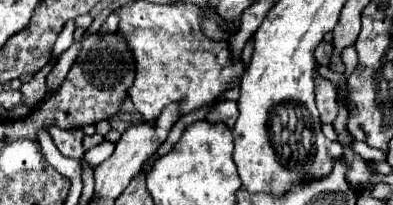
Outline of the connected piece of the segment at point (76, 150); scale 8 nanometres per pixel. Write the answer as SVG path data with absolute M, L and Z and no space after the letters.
M50 127L48 133L54 137L54 143L56 143L56 147L62 155L72 157L72 159L82 159L82 155L86 153L86 149L82 145L82 139L84 139L82 129L64 131L64 129L58 129L58 127Z

